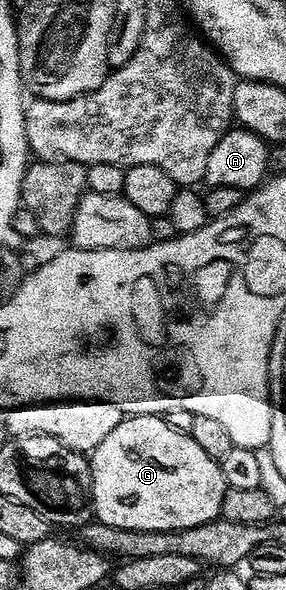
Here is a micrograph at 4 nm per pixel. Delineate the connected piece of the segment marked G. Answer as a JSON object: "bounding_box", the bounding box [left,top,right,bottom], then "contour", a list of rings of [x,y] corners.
{"bounding_box":[90,415,226,531],"contour":[[[129,415],[121,421],[118,429],[111,433],[90,452],[92,465],[92,510],[95,518],[106,525],[114,525],[118,529],[142,529],[143,531],[181,531],[183,527],[206,525],[210,521],[221,518],[222,497],[226,490],[222,469],[217,459],[210,457],[198,446],[198,441],[189,437],[187,431],[179,431],[171,427],[167,421],[158,415]]]}

